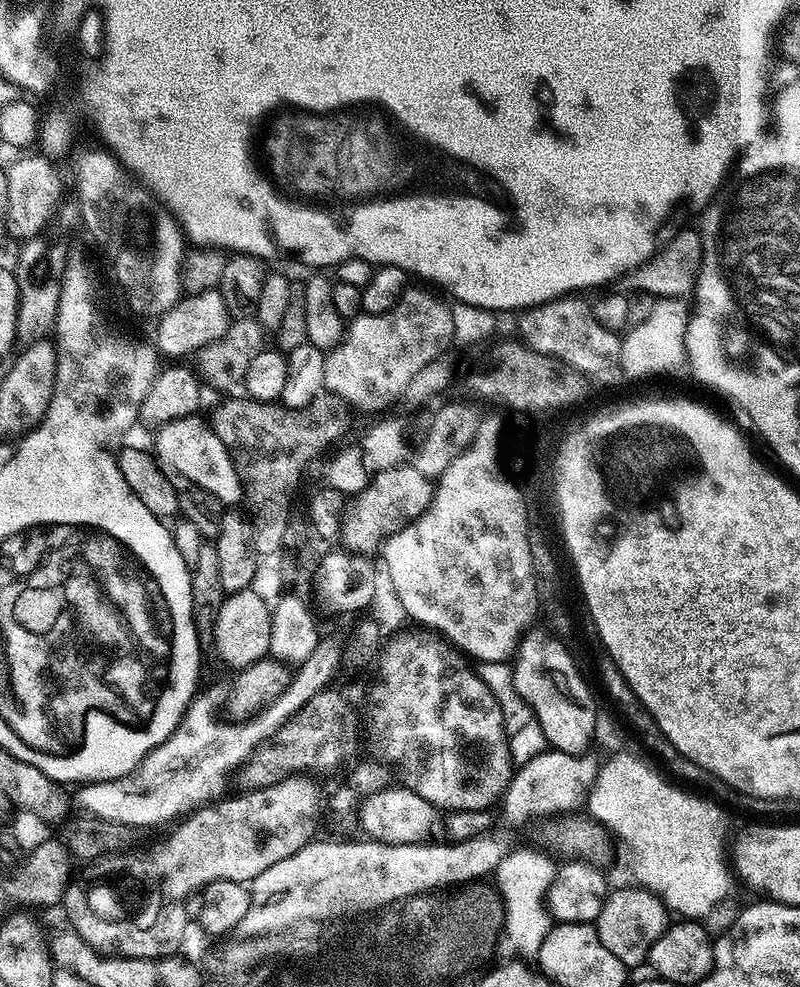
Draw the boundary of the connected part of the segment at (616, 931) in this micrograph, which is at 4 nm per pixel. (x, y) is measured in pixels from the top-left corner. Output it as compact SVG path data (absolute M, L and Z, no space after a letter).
M639 886L631 887L613 887L604 900L602 910L594 923L598 938L602 938L602 946L606 946L606 950L610 950L610 954L614 954L614 958L618 958L618 962L622 962L625 968L635 970L639 964L643 965L647 961L650 954L650 946L654 946L654 942L658 942L658 938L662 938L662 934L667 930L670 923L670 913L653 892L649 892L647 888Z

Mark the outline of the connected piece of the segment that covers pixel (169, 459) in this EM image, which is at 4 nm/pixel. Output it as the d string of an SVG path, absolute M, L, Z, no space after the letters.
M200 414L187 416L162 425L155 433L155 455L177 477L180 475L181 481L202 486L202 490L210 490L210 494L214 494L214 498L221 500L225 506L239 505L236 503L244 500L244 483L236 474L236 467L232 456L228 453L228 447L212 429L211 423L202 417Z

